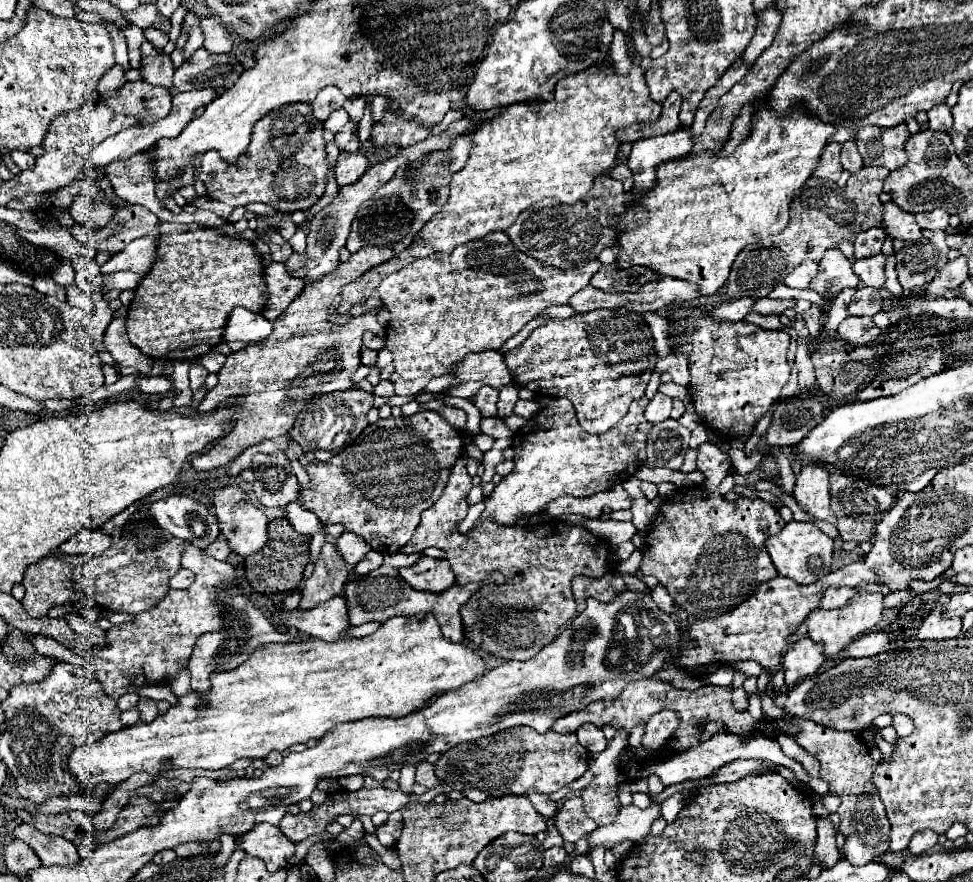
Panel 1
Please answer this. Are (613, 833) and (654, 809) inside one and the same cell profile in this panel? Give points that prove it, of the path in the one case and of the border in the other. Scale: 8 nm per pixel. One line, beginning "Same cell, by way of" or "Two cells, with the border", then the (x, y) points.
Same cell, by way of (629, 830)

